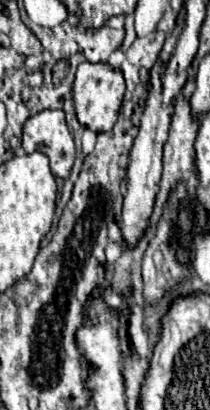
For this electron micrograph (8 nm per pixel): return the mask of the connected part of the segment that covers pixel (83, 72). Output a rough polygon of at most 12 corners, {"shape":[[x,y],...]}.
{"shape":[[82,63],[74,111],[94,133],[118,119],[124,77],[104,63]]}

